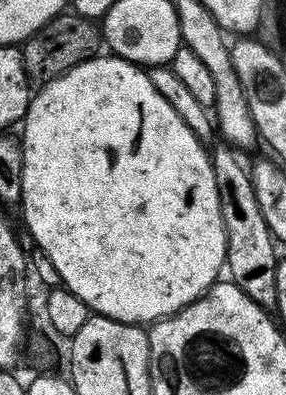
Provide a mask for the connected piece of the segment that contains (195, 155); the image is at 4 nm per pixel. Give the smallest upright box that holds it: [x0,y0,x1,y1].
[19,55,228,323]

